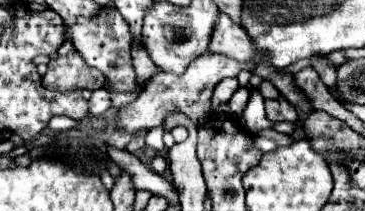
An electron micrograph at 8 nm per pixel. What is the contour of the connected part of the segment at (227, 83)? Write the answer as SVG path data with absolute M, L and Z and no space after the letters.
M233 77L233 79L223 79L219 85L217 85L217 91L213 91L213 99L211 99L211 107L213 109L217 109L217 107L221 107L221 105L225 105L229 99L231 99L231 95L233 95L233 91L239 87L239 81Z

